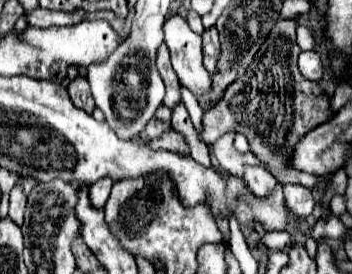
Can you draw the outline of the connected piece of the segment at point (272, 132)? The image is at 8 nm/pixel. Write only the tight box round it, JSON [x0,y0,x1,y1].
[199,19,335,171]

